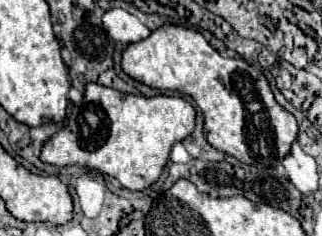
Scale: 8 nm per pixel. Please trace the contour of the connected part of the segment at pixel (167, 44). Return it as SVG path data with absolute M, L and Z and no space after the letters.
M161 25L149 37L123 49L123 71L155 89L181 91L195 99L203 113L203 133L211 147L259 169L281 161L297 139L297 121L273 97L265 75L245 59L221 57L199 31Z

